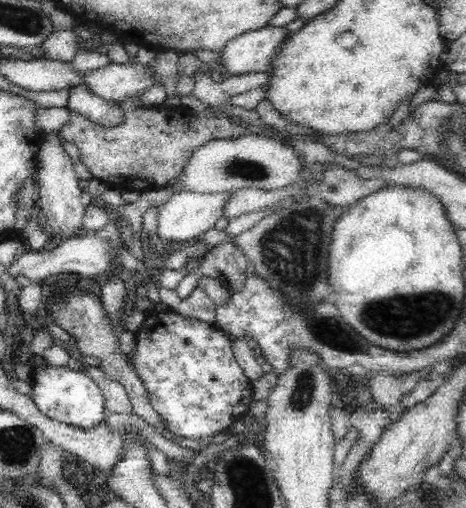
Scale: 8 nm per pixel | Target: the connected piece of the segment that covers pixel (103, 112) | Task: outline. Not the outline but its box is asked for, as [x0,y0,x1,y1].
[64,85,124,128]

